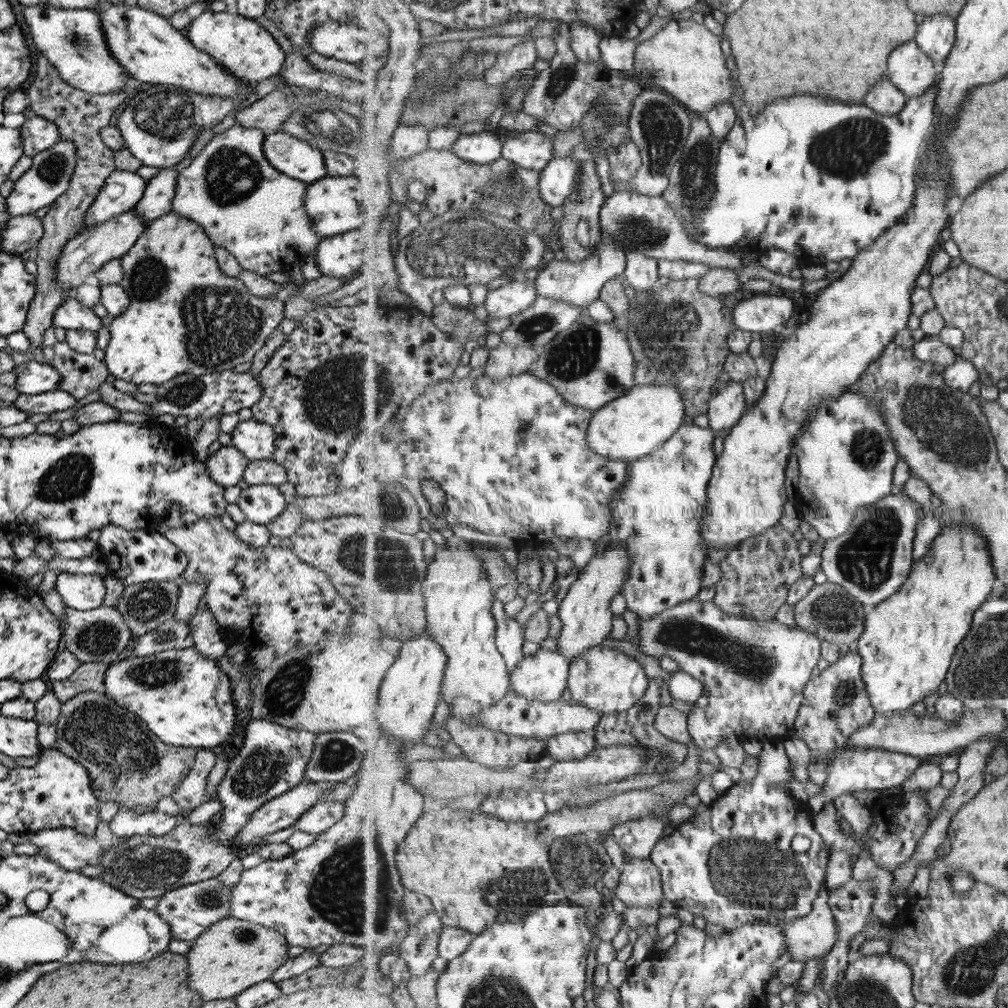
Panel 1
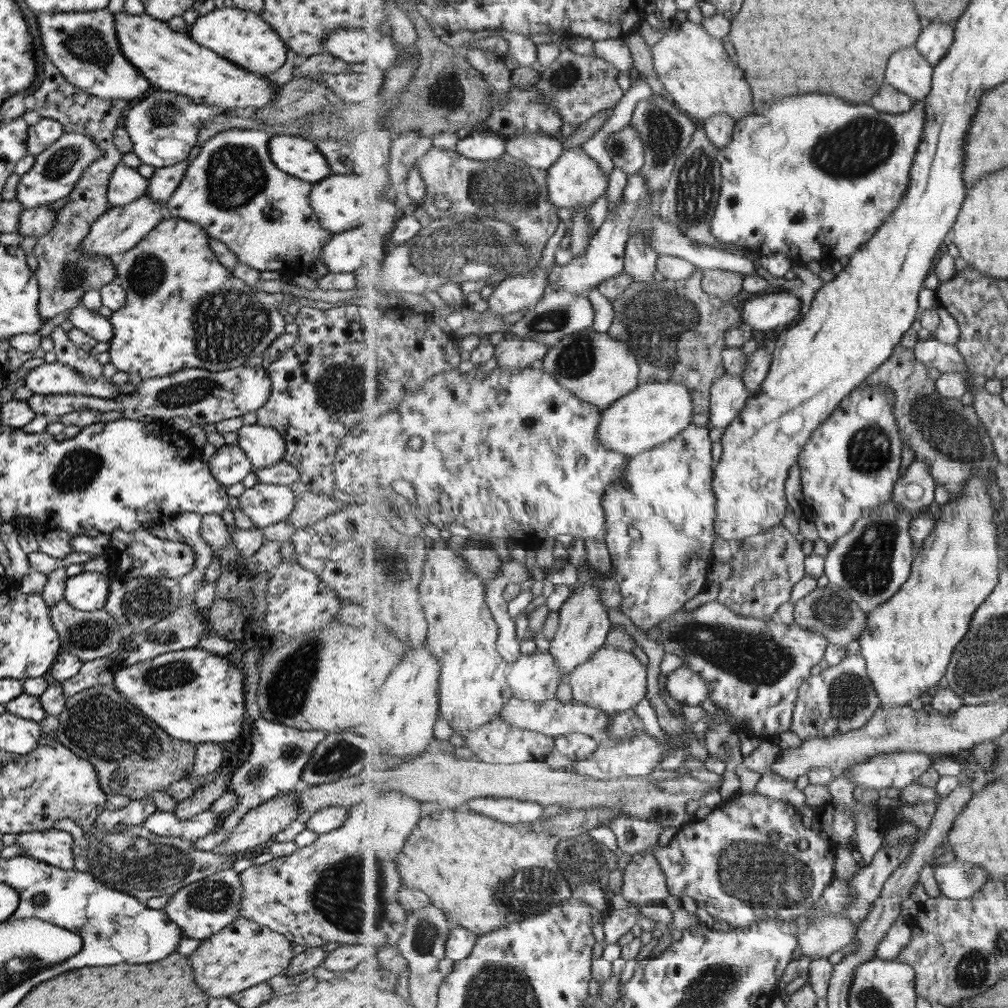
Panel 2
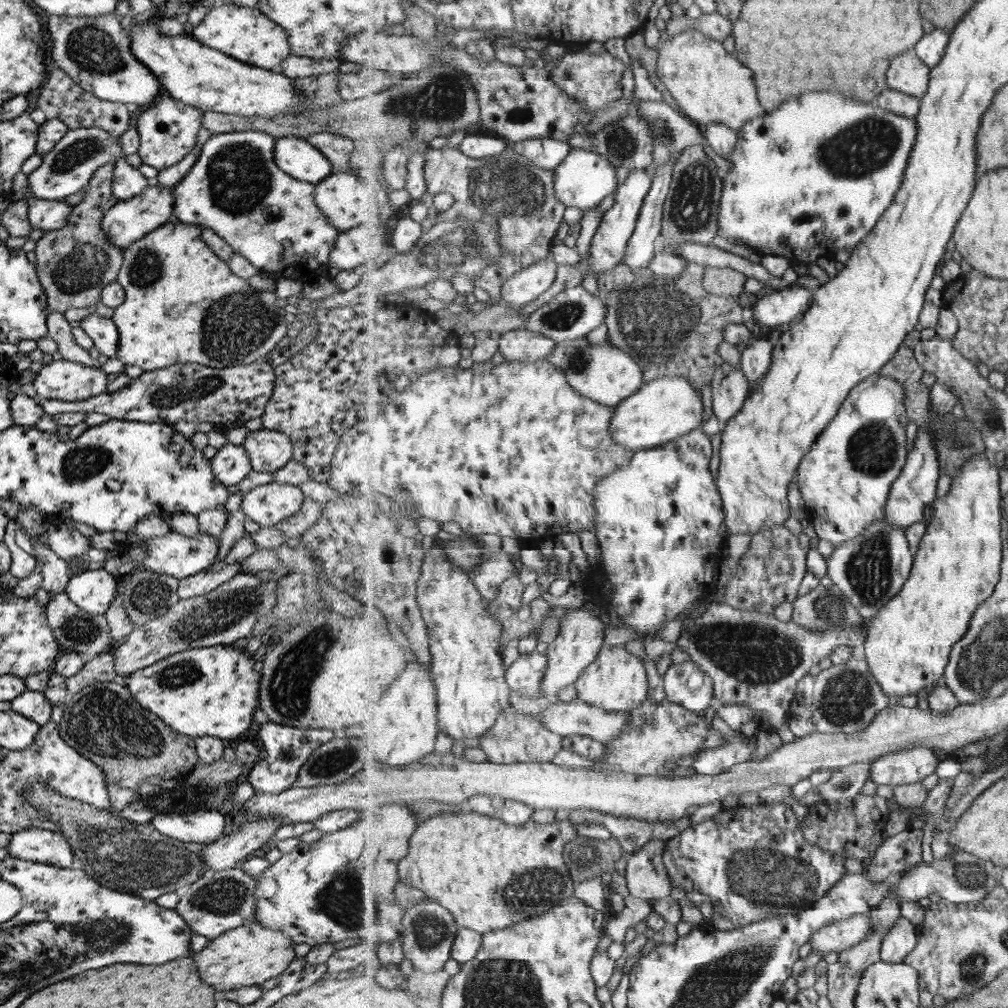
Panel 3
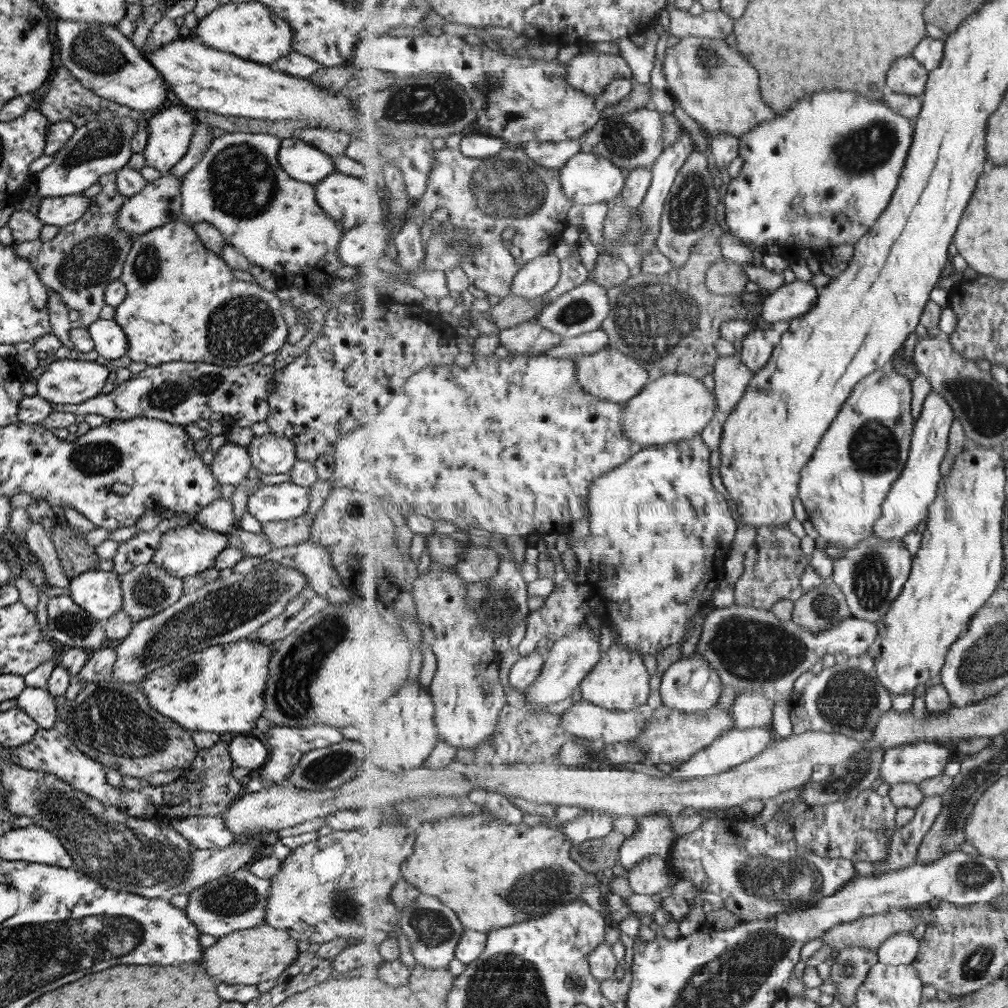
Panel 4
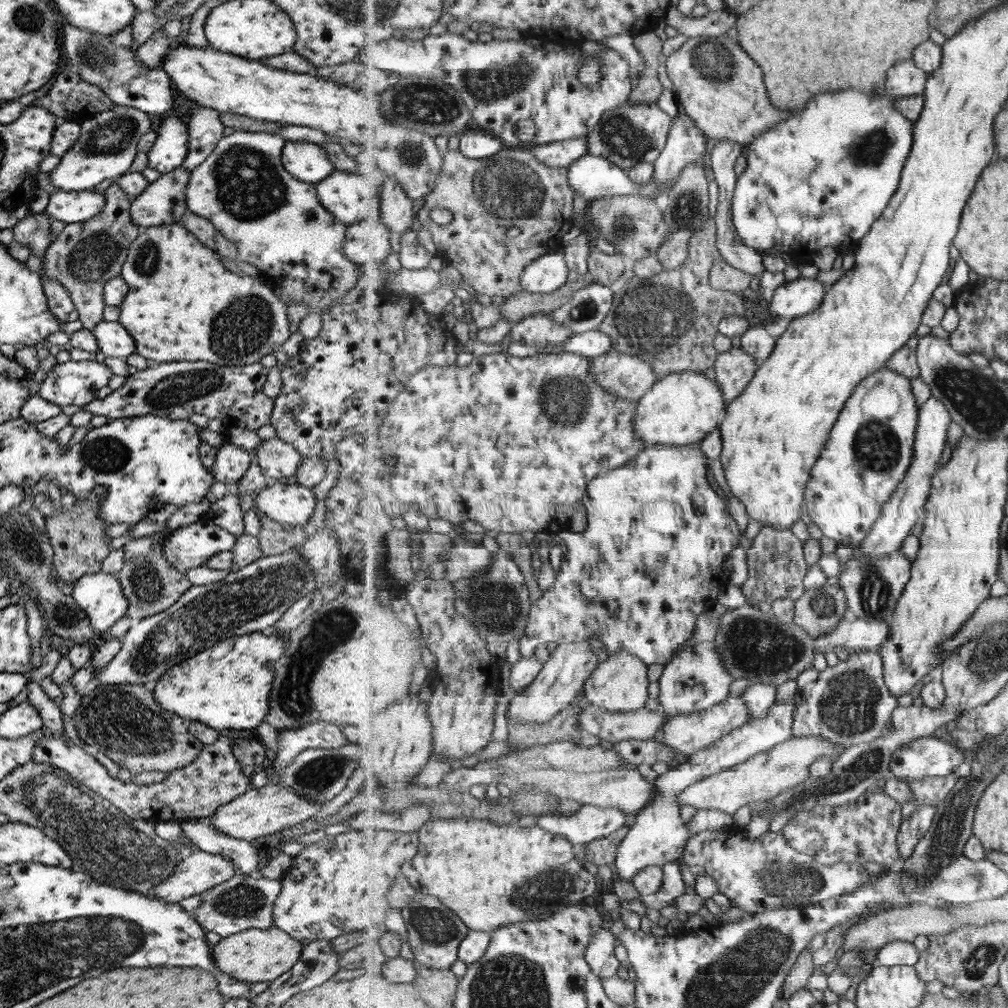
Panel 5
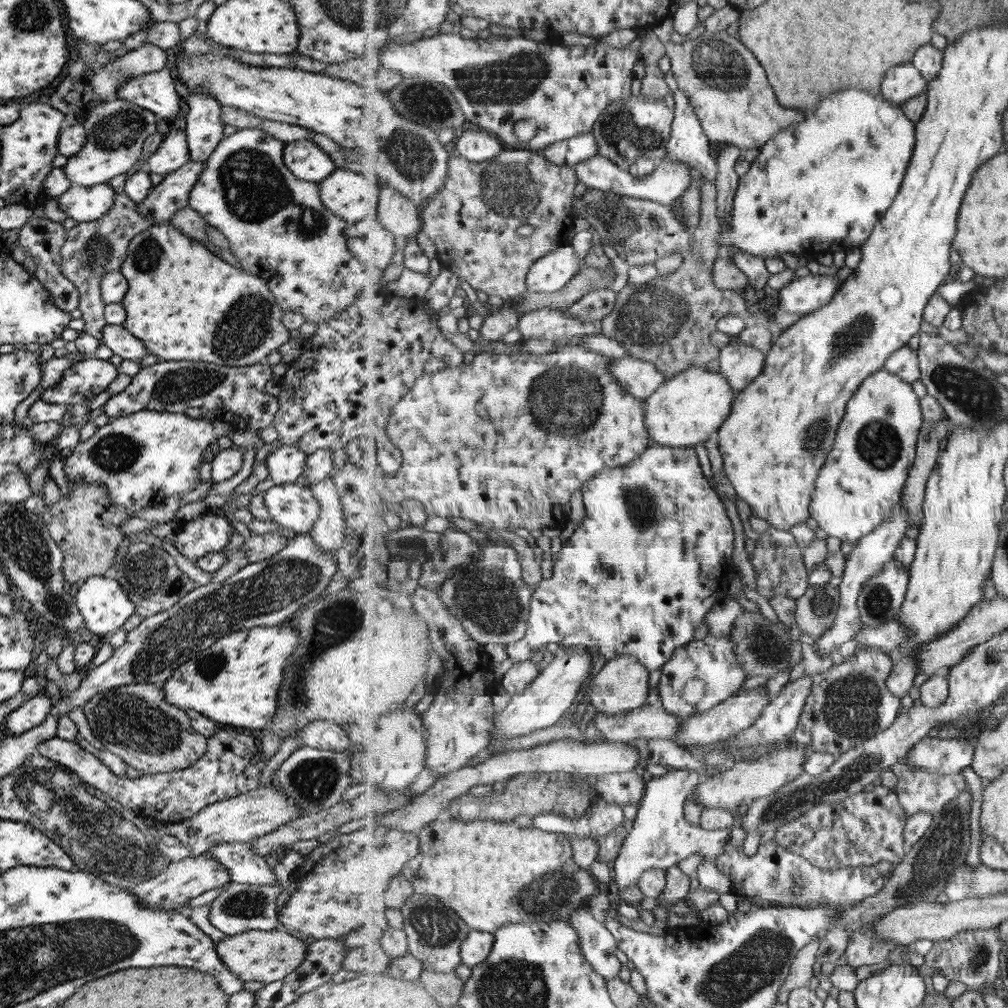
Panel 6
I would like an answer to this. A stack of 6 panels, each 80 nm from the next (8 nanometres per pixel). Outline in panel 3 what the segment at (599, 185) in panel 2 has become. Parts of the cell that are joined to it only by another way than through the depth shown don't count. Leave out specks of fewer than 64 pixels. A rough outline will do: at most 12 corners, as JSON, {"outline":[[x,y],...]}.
{"outline":[[573,148],[555,168],[557,198],[596,207],[619,188],[615,166]]}

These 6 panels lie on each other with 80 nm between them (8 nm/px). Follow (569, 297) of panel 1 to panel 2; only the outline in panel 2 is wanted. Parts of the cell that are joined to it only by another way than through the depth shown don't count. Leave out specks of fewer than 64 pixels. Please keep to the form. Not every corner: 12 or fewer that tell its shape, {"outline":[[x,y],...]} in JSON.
{"outline":[[641,174],[627,178],[624,204],[590,246],[564,267],[553,263],[548,291],[589,297],[624,271],[630,224],[651,196]]}

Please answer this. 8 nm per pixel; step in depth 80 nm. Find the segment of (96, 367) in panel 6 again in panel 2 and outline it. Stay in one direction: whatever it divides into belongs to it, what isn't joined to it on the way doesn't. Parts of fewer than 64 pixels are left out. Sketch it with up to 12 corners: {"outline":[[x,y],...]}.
{"outline":[[56,361],[31,368],[22,386],[41,396],[107,400],[120,394],[103,376],[85,379]]}

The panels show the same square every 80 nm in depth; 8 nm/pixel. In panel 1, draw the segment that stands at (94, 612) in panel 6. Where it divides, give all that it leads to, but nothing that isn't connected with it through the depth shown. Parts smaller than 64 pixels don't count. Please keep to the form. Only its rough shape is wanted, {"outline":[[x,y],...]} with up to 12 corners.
{"outline":[[59,573],[53,585],[64,606],[101,606],[102,575]]}

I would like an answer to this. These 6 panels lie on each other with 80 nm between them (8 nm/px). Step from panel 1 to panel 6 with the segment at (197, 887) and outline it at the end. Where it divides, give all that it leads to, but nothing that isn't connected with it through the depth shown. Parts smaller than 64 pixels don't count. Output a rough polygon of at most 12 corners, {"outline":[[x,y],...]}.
{"outline":[[229,882],[209,904],[209,925],[233,936],[279,927],[284,888]]}

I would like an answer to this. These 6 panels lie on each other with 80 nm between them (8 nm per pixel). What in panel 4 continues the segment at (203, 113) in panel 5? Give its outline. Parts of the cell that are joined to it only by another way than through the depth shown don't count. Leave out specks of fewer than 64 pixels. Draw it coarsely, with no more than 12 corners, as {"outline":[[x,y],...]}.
{"outline":[[199,123],[188,149],[167,174],[185,175],[205,154],[212,126]]}

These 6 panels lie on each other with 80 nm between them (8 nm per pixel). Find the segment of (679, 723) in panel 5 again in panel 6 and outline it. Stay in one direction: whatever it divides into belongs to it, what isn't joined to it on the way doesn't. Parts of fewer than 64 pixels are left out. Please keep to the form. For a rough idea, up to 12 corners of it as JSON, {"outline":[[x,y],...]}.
{"outline":[[766,685],[684,720],[683,746],[726,741],[758,721]]}

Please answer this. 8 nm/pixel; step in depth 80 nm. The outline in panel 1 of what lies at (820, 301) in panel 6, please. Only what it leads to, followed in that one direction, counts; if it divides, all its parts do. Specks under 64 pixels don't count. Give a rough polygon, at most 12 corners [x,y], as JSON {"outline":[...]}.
{"outline":[[754,294],[737,302],[737,329],[769,334],[793,318],[790,296]]}

